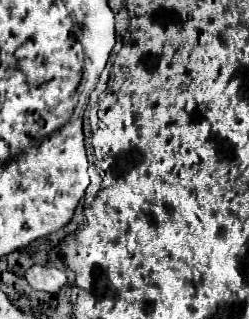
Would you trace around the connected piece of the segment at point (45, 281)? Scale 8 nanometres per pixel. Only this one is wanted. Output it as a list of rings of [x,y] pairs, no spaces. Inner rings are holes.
[[[32,265],[26,271],[26,279],[28,283],[38,289],[38,291],[46,291],[50,295],[58,293],[60,287],[66,283],[66,273],[56,269],[56,267],[42,267],[42,265]]]

